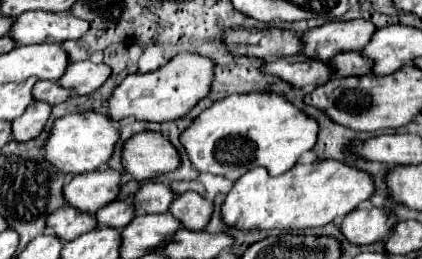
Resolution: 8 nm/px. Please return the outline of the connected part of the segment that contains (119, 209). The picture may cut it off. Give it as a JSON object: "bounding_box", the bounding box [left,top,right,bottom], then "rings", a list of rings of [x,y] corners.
{"bounding_box":[96,201,136,231],"rings":[[[112,201],[106,207],[98,209],[98,213],[96,213],[98,225],[108,225],[118,231],[124,229],[124,225],[128,225],[128,221],[132,221],[132,217],[136,217],[136,211],[126,201]]]}

